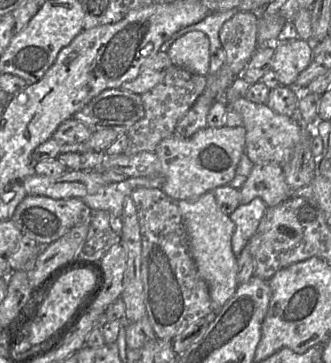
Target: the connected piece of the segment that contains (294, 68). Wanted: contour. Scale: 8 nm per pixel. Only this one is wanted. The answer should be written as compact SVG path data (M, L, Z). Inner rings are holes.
M300 38L275 42L271 59L271 70L282 86L293 87L299 74L304 71L312 59L313 44Z

